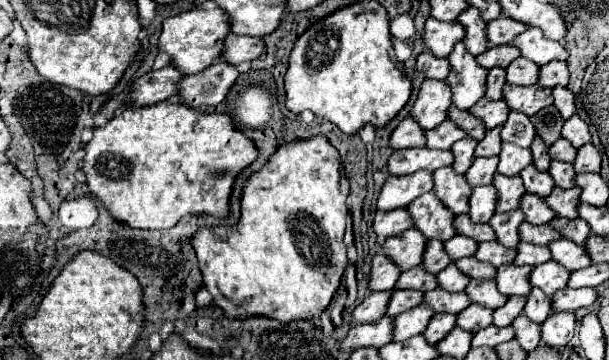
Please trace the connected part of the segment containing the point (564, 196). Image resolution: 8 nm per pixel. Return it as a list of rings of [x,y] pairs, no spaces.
[[[556,186],[554,192],[550,196],[546,196],[546,204],[556,212],[556,216],[578,218],[578,212],[576,212],[578,196],[580,196],[580,188],[562,190],[562,188]]]

